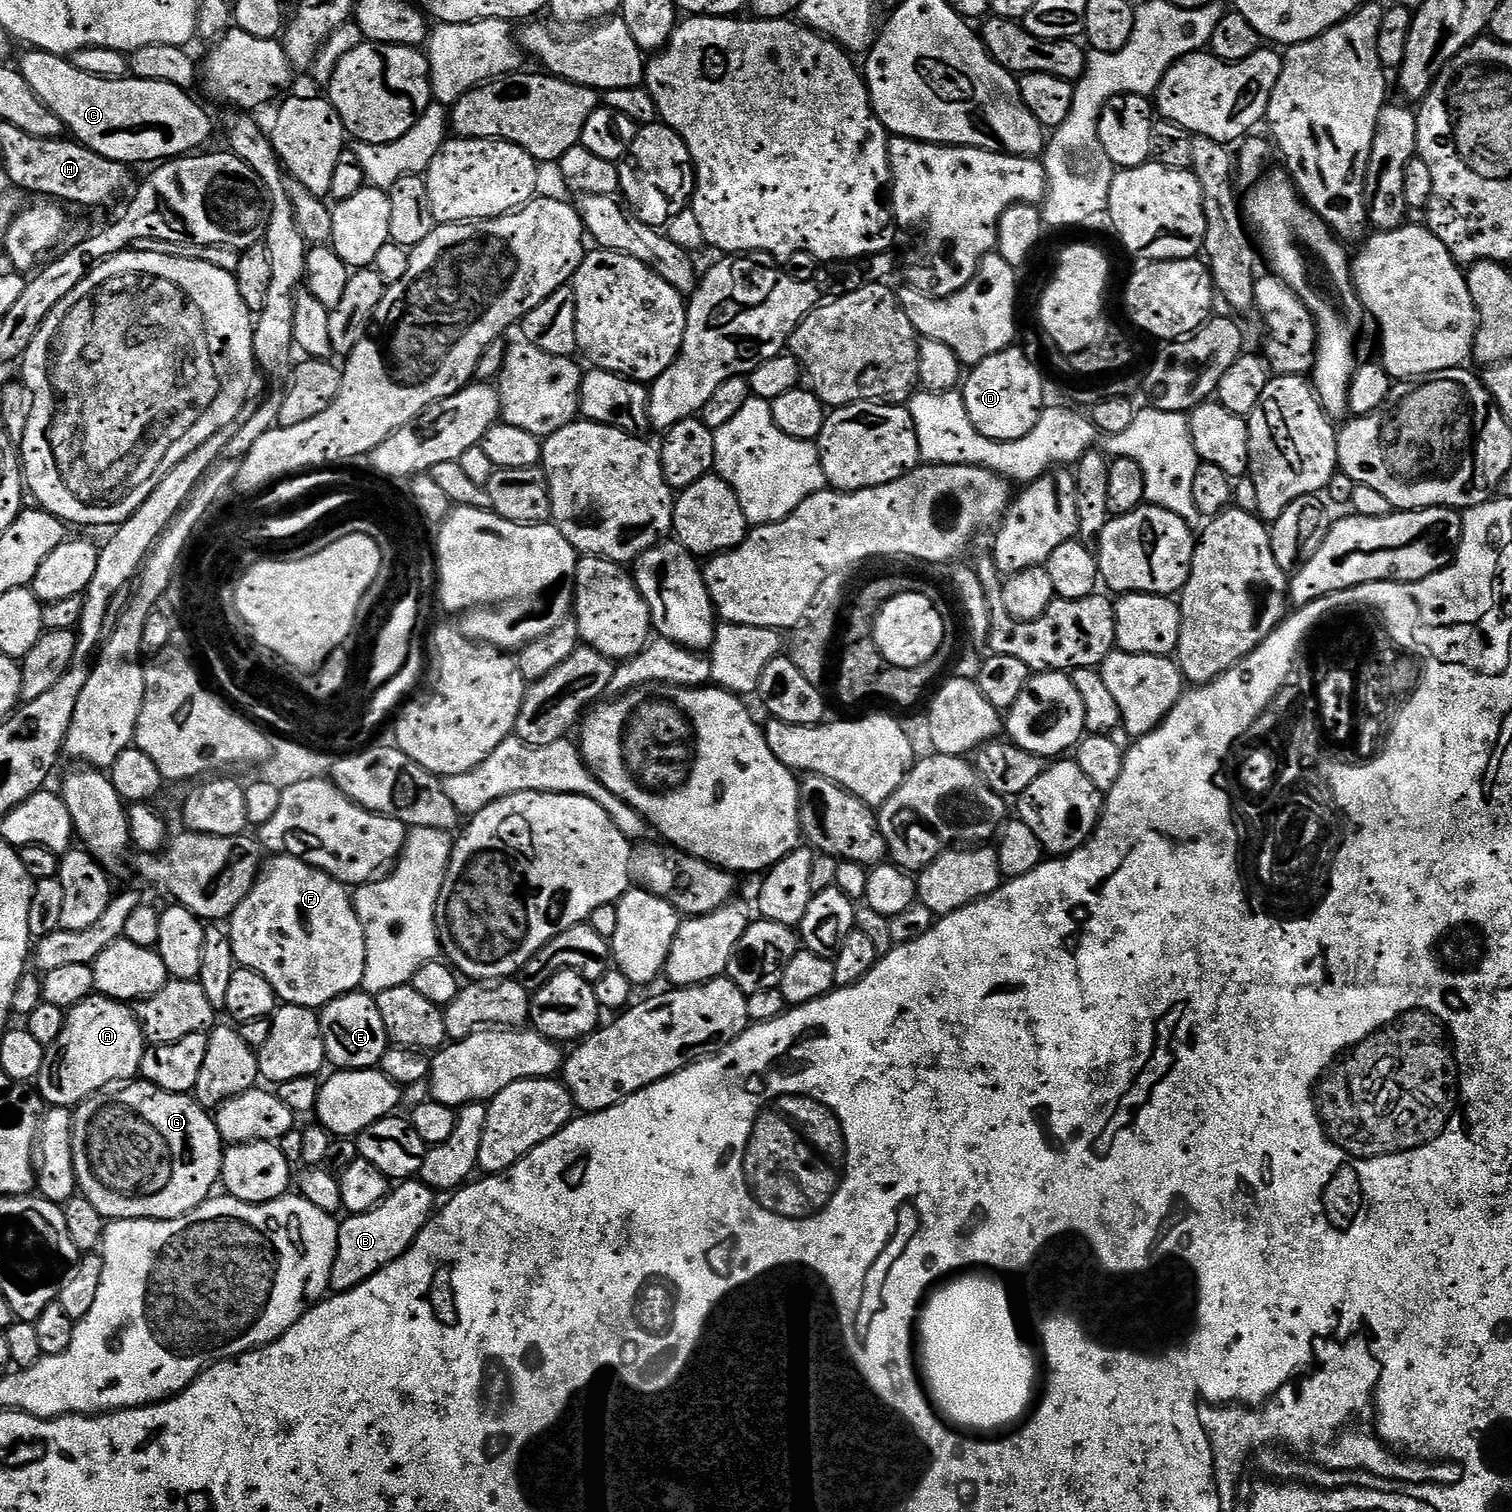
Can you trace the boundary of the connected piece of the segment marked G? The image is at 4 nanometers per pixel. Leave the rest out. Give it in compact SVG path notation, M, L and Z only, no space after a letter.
M143 1078L125 1083L123 1086L113 1087L111 1090L95 1092L93 1096L76 1105L72 1113L72 1153L74 1154L76 1183L83 1196L90 1198L94 1210L98 1210L98 1214L102 1214L108 1222L113 1220L173 1220L190 1214L190 1210L194 1210L213 1195L212 1187L215 1184L217 1187L221 1183L220 1167L225 1147L224 1141L218 1134L218 1126L213 1113L209 1109L196 1103L191 1095L182 1092L164 1092Z

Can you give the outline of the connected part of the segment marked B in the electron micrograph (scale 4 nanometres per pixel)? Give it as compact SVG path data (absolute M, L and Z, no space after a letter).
M413 1178L397 1183L376 1208L371 1208L368 1212L345 1215L345 1220L339 1221L338 1250L334 1266L330 1270L329 1289L333 1293L349 1292L351 1288L366 1282L374 1274L378 1274L378 1270L398 1259L432 1219L437 1207L436 1200L437 1193L418 1178Z

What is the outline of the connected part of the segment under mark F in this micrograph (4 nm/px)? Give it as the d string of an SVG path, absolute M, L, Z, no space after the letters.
M276 854L269 860L272 861L267 861L266 871L257 879L252 892L246 894L227 921L234 958L239 967L262 974L284 1004L319 1010L347 992L357 991L364 983L366 938L362 922L349 889L340 881L287 854Z

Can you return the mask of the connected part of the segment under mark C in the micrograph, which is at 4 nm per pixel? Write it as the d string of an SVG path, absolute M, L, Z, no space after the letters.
M41 48L24 50L18 61L18 67L22 78L30 82L30 90L34 90L36 97L46 102L46 106L50 106L54 114L58 114L65 129L79 143L102 154L102 158L110 158L114 162L129 166L135 164L152 166L157 162L195 153L203 149L205 147L203 144L212 136L214 120L208 117L207 110L198 101L191 100L188 97L191 95L185 89L170 82L146 82L135 78L107 80L101 76L86 74L75 68L71 59L43 52Z

